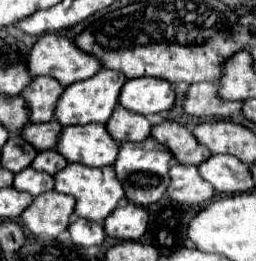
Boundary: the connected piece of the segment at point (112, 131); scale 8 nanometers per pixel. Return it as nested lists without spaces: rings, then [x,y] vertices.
[[[116,106],[110,120],[106,122],[108,134],[120,144],[122,142],[140,142],[140,140],[148,138],[150,128],[152,128],[152,124],[144,116],[126,112],[126,108],[122,108],[122,106]]]

